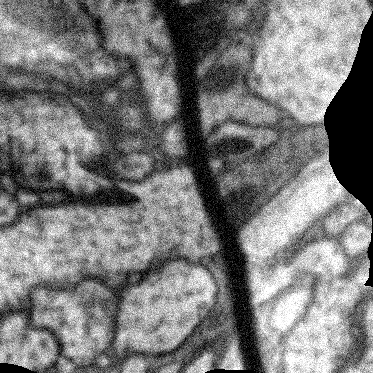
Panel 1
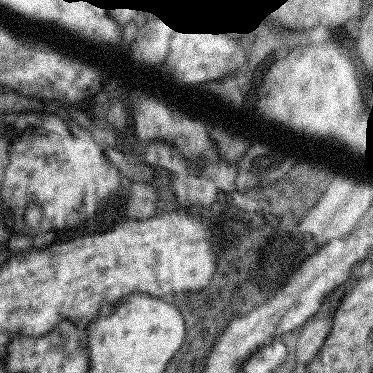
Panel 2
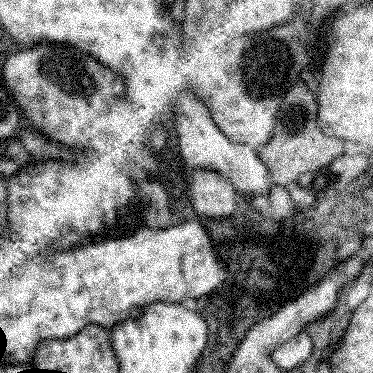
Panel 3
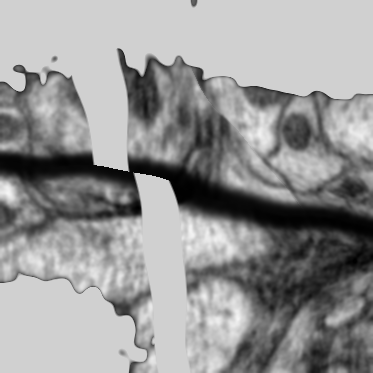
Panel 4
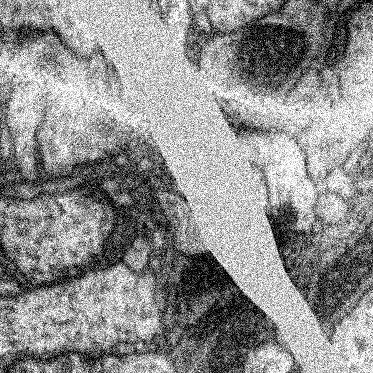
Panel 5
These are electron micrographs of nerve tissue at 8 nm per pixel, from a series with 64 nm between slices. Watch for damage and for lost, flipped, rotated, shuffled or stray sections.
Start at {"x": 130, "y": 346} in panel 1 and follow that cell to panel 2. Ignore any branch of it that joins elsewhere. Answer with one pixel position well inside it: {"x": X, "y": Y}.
{"x": 131, "y": 345}

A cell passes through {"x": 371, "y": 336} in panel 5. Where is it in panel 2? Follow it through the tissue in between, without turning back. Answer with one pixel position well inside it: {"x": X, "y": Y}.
{"x": 348, "y": 362}

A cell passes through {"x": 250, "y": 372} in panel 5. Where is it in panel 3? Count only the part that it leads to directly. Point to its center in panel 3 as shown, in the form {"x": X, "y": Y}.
{"x": 291, "y": 355}

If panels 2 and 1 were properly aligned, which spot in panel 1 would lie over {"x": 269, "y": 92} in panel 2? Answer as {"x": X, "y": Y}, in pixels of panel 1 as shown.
{"x": 281, "y": 5}

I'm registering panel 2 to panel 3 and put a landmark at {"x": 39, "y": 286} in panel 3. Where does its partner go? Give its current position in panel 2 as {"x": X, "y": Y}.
{"x": 12, "y": 285}

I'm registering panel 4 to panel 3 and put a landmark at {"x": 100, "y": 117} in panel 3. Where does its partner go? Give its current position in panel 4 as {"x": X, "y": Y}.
{"x": 156, "y": 152}

